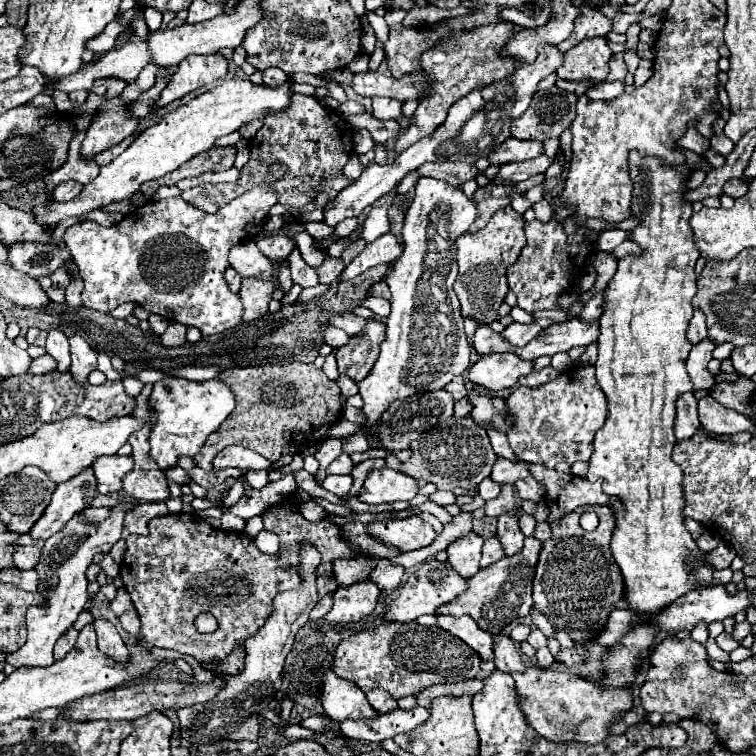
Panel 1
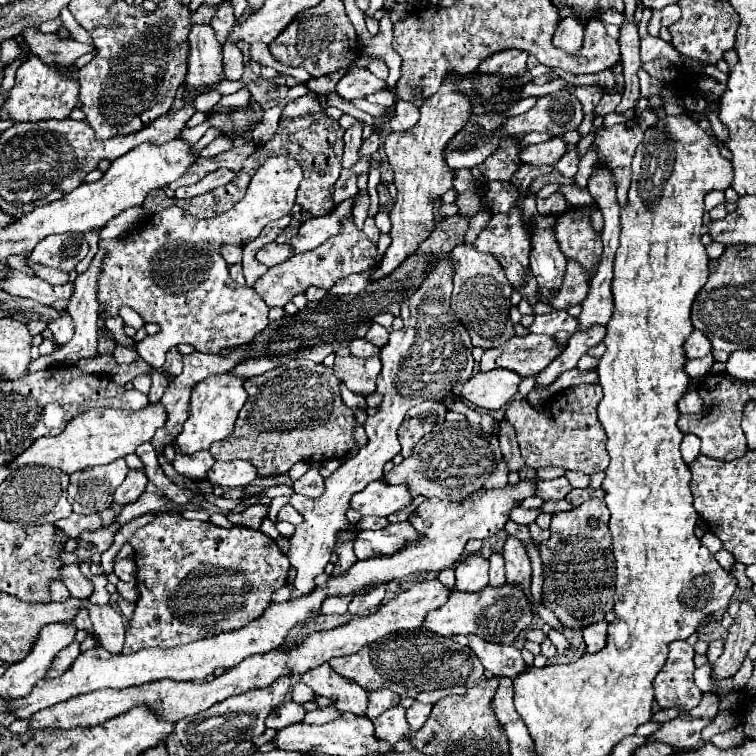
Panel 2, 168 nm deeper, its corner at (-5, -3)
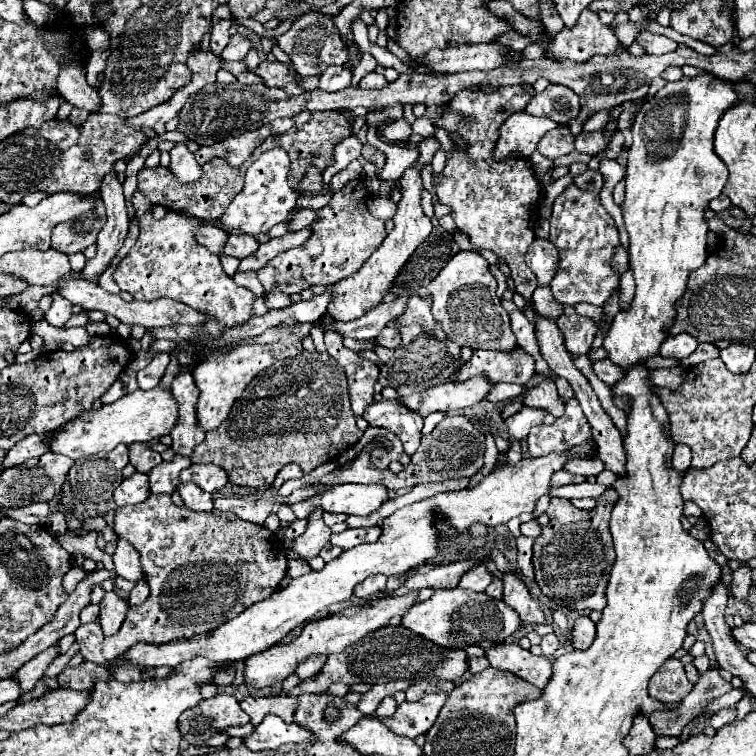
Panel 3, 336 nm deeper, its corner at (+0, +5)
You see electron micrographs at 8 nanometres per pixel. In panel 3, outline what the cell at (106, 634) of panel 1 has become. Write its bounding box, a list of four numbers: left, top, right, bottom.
[99,592,129,636]

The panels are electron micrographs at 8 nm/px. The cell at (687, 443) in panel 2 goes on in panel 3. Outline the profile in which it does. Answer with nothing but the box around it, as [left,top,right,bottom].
[673,444,691,472]

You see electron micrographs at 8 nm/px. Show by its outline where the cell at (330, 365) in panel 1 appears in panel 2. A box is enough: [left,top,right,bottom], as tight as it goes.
[340,384,368,410]

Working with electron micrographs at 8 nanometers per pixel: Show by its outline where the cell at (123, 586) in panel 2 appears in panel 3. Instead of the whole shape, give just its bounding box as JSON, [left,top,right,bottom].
[57,532,115,573]

